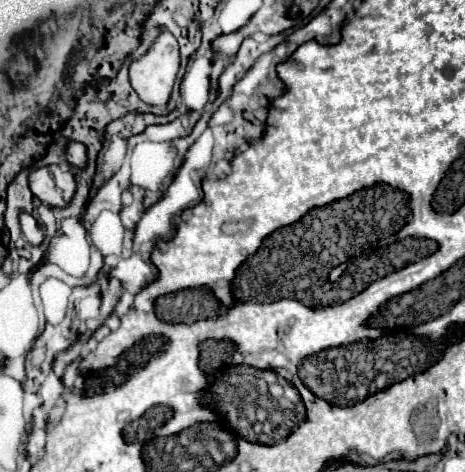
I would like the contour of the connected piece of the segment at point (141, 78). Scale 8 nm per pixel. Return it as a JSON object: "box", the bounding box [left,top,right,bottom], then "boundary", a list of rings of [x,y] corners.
{"box":[129,32,179,106],"boundary":[[[163,32],[151,50],[129,66],[131,86],[151,106],[167,106],[179,72],[179,46],[171,32]]]}

